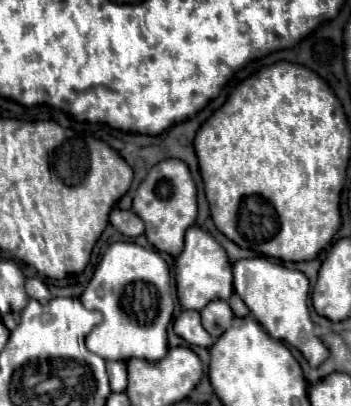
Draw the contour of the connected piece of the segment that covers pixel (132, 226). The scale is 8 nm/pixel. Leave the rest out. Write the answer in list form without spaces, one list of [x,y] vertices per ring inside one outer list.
[[[113,208],[111,214],[109,214],[109,222],[113,224],[115,230],[119,230],[123,236],[127,238],[137,238],[145,232],[145,226],[143,222],[139,220],[139,216],[131,210],[119,210],[119,208]]]

